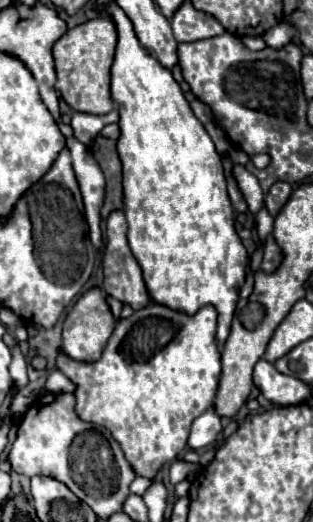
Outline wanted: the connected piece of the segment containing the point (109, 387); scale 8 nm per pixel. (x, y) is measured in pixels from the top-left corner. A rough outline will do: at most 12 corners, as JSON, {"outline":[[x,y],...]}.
{"outline":[[150,303],[96,363],[76,413],[154,477],[220,383],[218,313]]}

